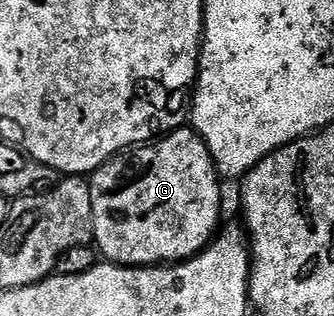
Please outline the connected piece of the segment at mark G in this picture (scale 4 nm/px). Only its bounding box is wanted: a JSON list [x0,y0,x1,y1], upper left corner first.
[88,126,223,267]

